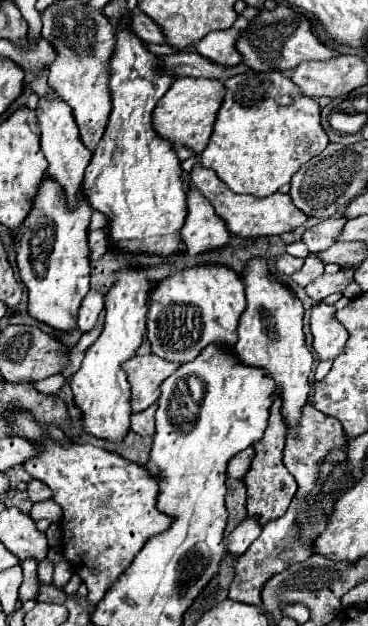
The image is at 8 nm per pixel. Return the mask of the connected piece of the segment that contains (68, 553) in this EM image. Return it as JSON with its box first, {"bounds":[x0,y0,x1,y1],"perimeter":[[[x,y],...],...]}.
{"bounds":[23,435,171,605],"perimeter":[[[51,435],[33,441],[41,451],[23,463],[25,471],[43,481],[63,509],[61,553],[87,585],[87,603],[97,605],[105,591],[123,575],[149,537],[165,531],[171,517],[155,509],[157,485],[145,467],[95,445],[57,445]]]}

